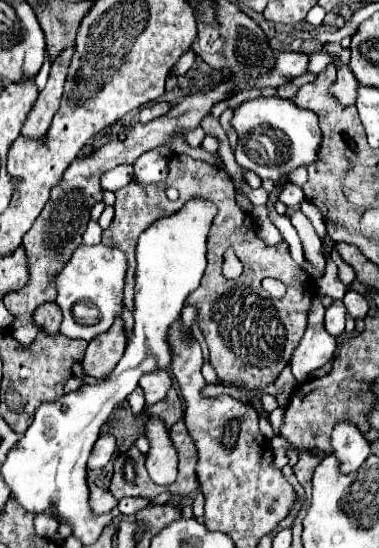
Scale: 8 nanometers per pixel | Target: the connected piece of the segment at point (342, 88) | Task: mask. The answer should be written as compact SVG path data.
M348 65L338 67L338 79L332 85L332 95L344 103L344 105L354 105L356 103L356 93L358 93L360 83L356 81L352 69Z

